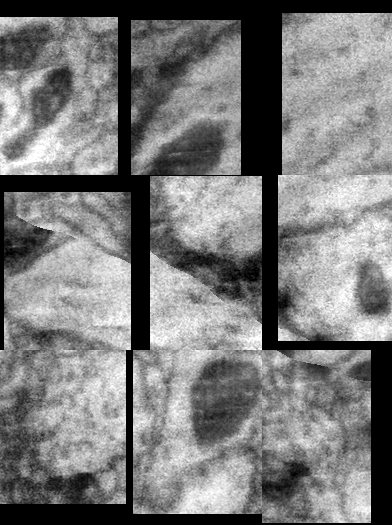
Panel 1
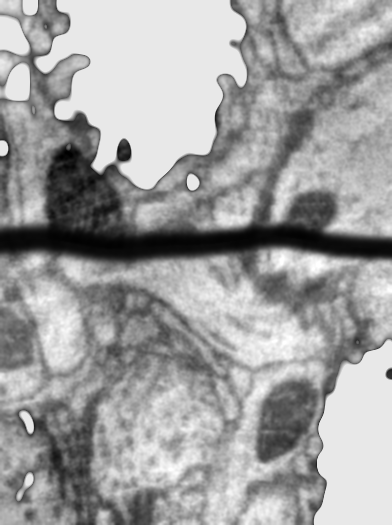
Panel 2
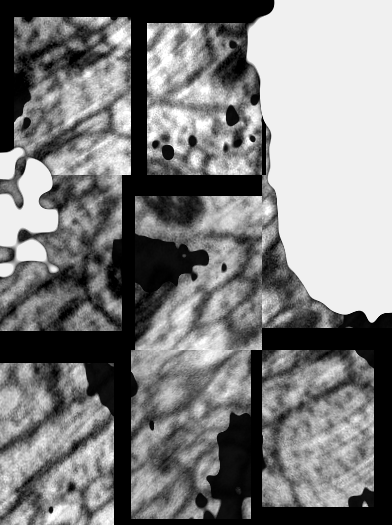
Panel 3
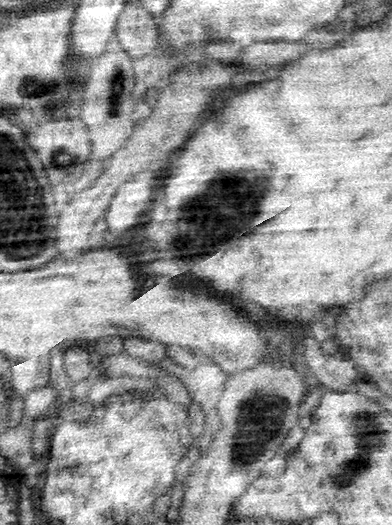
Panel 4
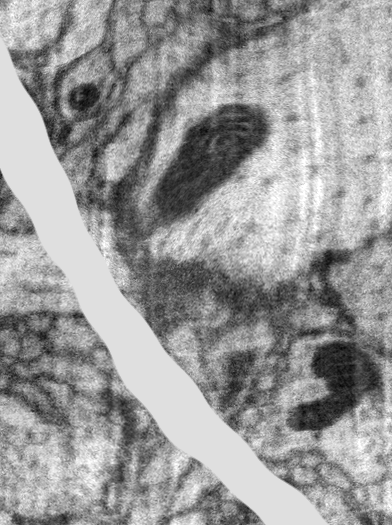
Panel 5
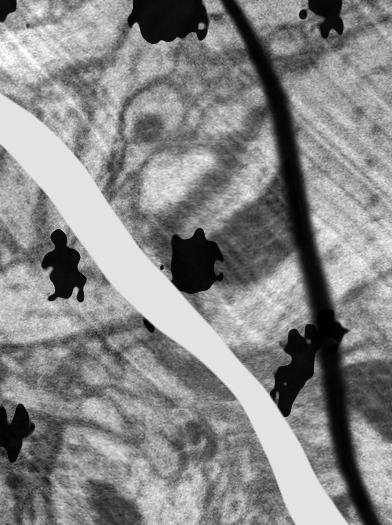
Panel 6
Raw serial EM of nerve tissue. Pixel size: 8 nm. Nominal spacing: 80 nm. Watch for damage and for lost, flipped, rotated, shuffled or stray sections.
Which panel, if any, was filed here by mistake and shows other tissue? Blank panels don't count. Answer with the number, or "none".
3

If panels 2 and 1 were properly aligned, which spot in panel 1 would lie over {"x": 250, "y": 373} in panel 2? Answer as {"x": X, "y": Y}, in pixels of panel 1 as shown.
{"x": 178, "y": 354}

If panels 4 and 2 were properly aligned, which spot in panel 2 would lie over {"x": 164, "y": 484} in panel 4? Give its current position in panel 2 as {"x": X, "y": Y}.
{"x": 196, "y": 466}

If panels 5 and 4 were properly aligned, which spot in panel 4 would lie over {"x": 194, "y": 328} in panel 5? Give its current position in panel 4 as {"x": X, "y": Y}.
{"x": 225, "y": 373}

